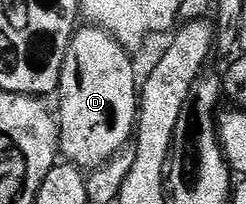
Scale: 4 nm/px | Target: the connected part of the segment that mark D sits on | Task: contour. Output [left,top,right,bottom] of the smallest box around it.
[60,24,138,166]

